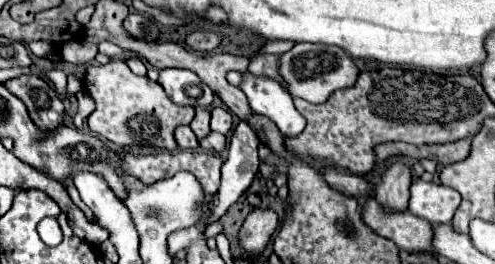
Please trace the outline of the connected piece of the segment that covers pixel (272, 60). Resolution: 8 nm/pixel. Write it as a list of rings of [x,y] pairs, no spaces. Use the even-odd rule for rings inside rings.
[[[257,54],[255,58],[251,58],[249,72],[255,74],[255,76],[269,76],[269,78],[275,78],[277,82],[283,84],[283,88],[287,86],[287,82],[283,82],[283,76],[279,74],[279,56]]]

